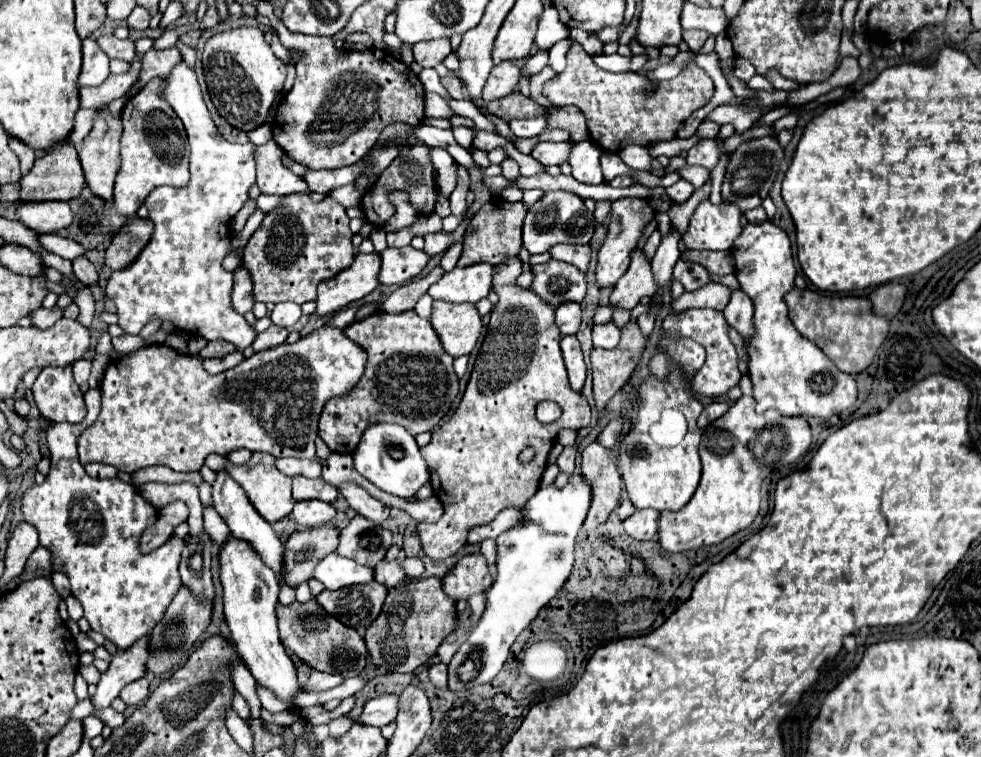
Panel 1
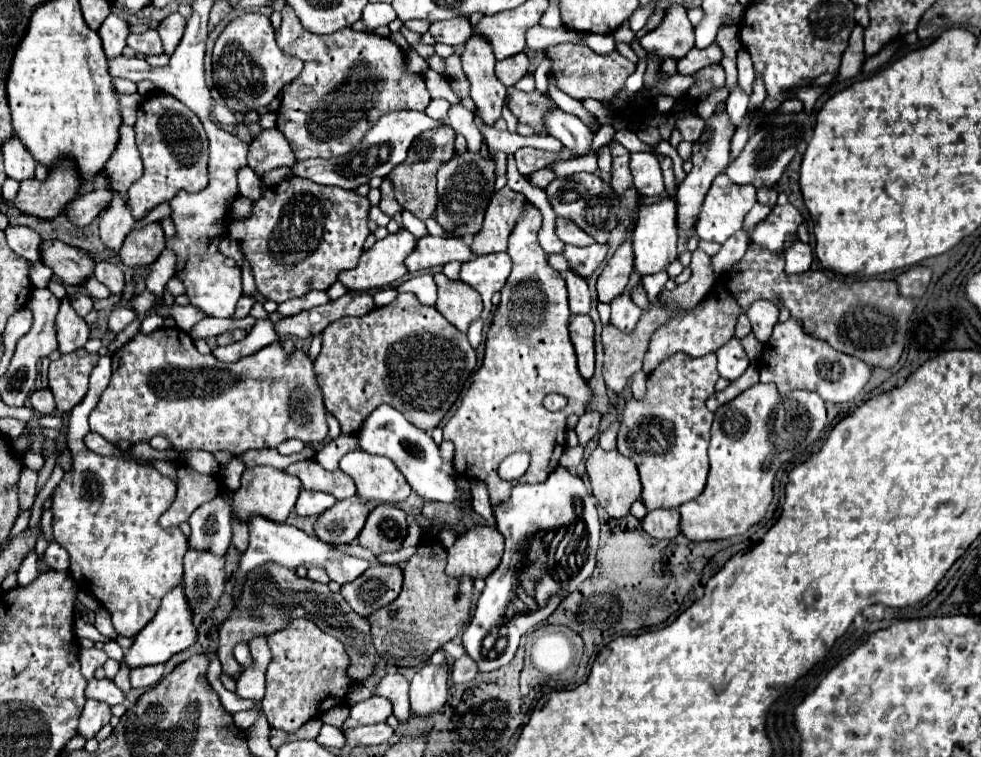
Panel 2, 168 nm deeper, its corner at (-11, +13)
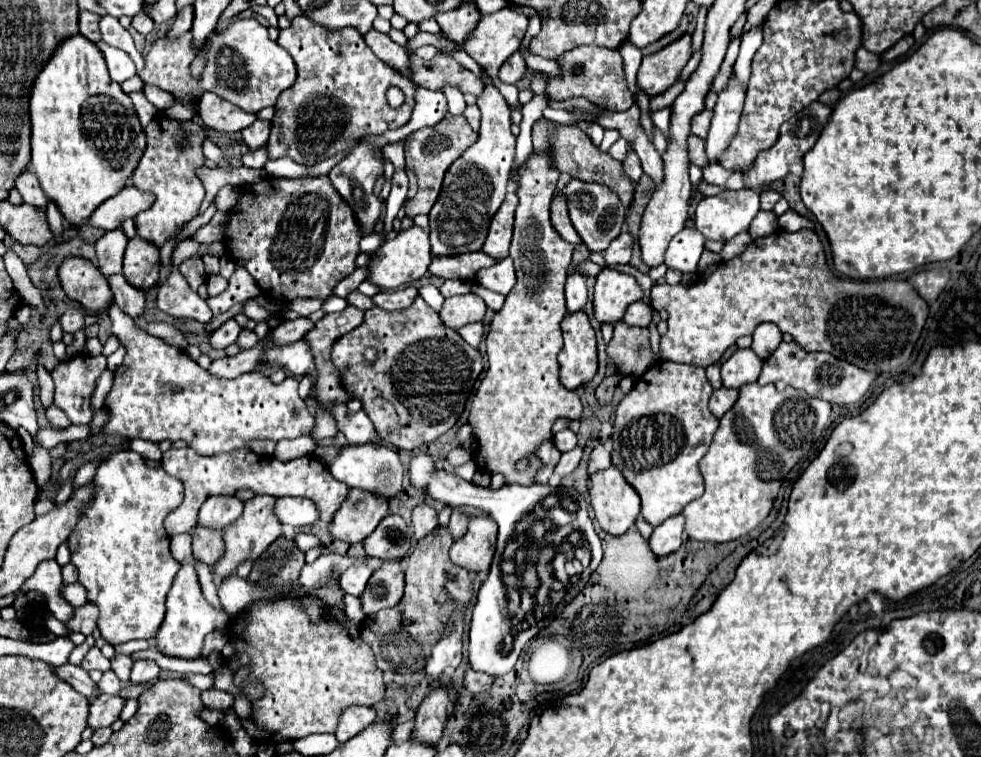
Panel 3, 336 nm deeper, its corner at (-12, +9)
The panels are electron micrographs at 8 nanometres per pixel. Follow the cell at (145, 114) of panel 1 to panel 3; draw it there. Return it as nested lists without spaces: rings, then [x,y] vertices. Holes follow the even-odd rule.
[[[166,115],[154,117],[144,129],[144,133],[146,133],[146,149],[136,171],[132,173],[132,185],[140,191],[152,193],[156,199],[152,207],[140,211],[134,221],[140,237],[162,247],[162,243],[172,233],[176,233],[180,225],[196,217],[196,211],[204,201],[204,185],[198,179],[196,171],[204,167],[206,161],[204,157],[206,133],[194,119],[178,121]]]

